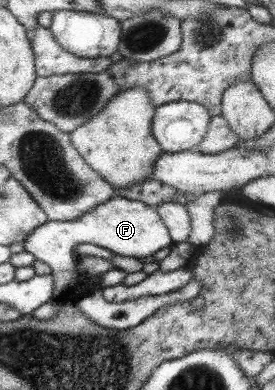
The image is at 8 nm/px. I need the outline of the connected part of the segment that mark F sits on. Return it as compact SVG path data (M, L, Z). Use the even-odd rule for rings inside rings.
M115 196L103 204L94 206L90 212L75 220L46 221L31 231L21 246L24 252L31 254L35 260L41 260L51 269L53 301L61 298L67 292L73 291L77 286L76 279L79 275L73 257L74 247L77 244L93 244L109 250L113 255L132 259L151 256L158 250L169 247L171 249L169 254L158 261L157 271L159 272L177 270L187 266L195 248L189 242L173 244L167 228L161 223L154 207Z

